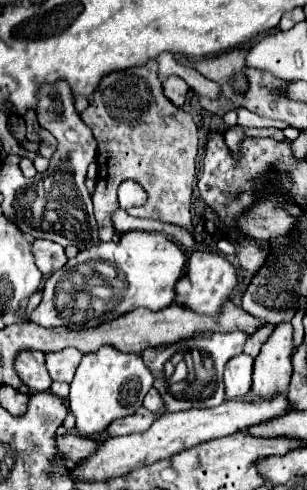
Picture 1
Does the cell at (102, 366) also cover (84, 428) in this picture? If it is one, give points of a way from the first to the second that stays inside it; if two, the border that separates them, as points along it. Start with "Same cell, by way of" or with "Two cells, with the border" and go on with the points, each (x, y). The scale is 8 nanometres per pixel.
Same cell, by way of (93, 397)

